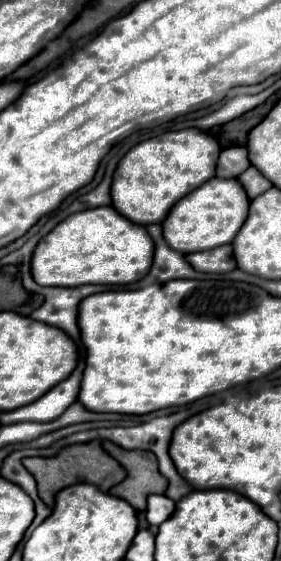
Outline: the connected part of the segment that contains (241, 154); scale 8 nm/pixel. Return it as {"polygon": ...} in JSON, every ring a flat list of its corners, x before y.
{"polygon":[[231,146,231,148,225,148,219,156,217,176,219,178,237,178,249,166,251,166,251,162,249,162,247,148,245,146]]}

